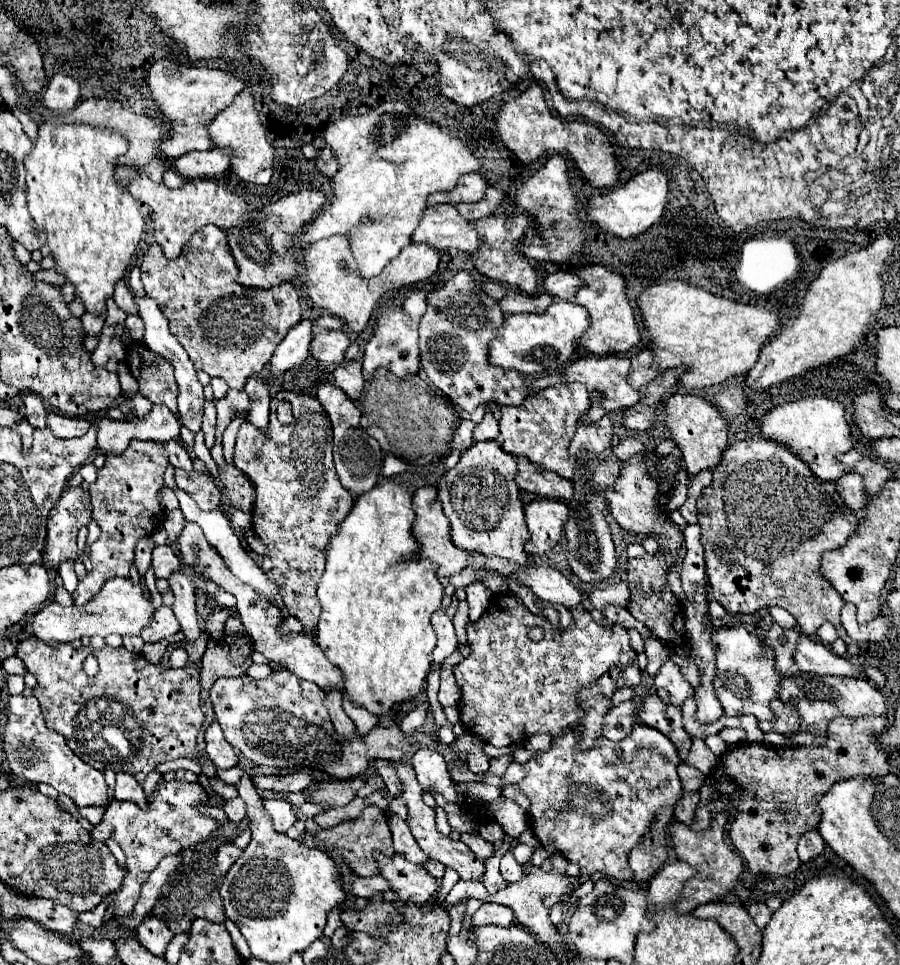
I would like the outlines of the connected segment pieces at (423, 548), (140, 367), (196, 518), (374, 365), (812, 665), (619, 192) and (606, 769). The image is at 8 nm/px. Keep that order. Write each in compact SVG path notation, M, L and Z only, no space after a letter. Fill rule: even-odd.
M422 486L414 492L412 496L412 508L416 512L416 520L412 524L412 536L416 538L416 542L420 544L420 558L428 558L432 560L438 570L436 576L452 576L458 574L464 568L464 558L468 556L466 550L456 548L450 540L450 524L448 518L442 512L442 504L436 498L436 488L432 486Z
M130 342L126 352L126 364L132 376L138 380L140 392L156 404L166 404L172 412L176 410L176 380L172 376L172 366L154 352L148 352L144 344Z
M176 490L176 496L178 496L178 500L180 500L180 510L184 512L186 520L196 522L196 524L202 528L202 532L204 532L208 544L222 556L224 564L232 570L232 574L238 576L242 582L250 584L252 588L256 588L256 592L260 592L260 596L268 596L268 600L272 600L272 604L276 604L274 596L276 596L276 598L282 598L282 596L280 596L280 588L276 588L276 584L272 584L272 580L268 580L266 572L262 572L262 570L256 566L256 562L248 556L248 552L240 546L240 540L238 540L236 532L232 530L228 518L226 518L220 510L212 510L212 512L204 512L204 510L200 510L200 508L196 506L196 502L194 502L184 490Z
M410 292L396 306L382 308L374 334L366 344L364 352L364 372L374 374L378 368L392 372L396 378L416 376L420 370L420 354L418 354L418 324L426 312L426 296L424 292Z
M800 636L794 650L794 664L800 672L808 674L832 674L832 676L860 676L864 668L852 664L844 656L834 654L826 644L808 636Z
M646 170L632 176L626 184L616 186L606 194L592 196L586 202L586 216L604 234L618 238L632 238L646 232L652 224L656 224L662 218L666 196L668 196L668 178L660 170Z
M636 724L632 732L618 742L600 736L594 748L586 752L580 752L576 748L576 742L578 742L576 732L568 728L562 736L552 740L552 746L546 752L532 756L524 764L528 774L518 782L518 790L530 800L530 810L528 810L530 830L536 834L540 842L554 844L556 850L568 862L580 866L578 882L568 886L568 890L576 890L596 872L610 874L616 880L632 880L632 870L628 866L628 852L648 832L656 810L666 804L676 806L682 798L682 786L676 774L676 766L680 764L676 748L662 732L646 724ZM548 808L554 808L558 812L554 820L548 820L544 816Z

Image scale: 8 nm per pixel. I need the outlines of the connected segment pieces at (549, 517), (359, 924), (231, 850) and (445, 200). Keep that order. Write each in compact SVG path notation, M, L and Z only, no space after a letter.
M532 500L524 506L526 524L530 540L524 544L528 554L546 554L564 536L564 520L568 518L568 508L560 500Z
M376 892L372 898L368 898L368 904L364 910L342 910L342 922L348 930L366 932L370 936L386 936L396 924L402 922L402 916L396 912L396 908L390 902L382 900L382 894Z
M224 844L224 846L220 846L220 850L218 850L218 868L220 868L220 872L222 874L226 874L228 872L228 868L238 860L238 856L240 856L240 848L236 848L234 844Z
M464 174L460 176L458 184L454 190L448 192L434 192L428 196L426 204L436 206L436 204L458 204L458 202L478 202L482 200L488 184L480 174Z

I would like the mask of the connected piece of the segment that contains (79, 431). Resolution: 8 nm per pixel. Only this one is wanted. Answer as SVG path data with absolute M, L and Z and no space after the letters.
M48 412L48 428L56 438L78 438L84 436L90 428L90 422L84 418L72 418L56 412Z

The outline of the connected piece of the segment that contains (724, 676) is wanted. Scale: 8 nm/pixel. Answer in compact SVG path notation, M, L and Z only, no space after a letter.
M744 626L712 630L712 642L716 648L716 672L712 684L716 690L716 698L724 708L724 714L752 714L758 720L774 720L770 700L778 698L778 686L782 676L774 670L772 652L768 652L758 636L754 632L748 632Z

